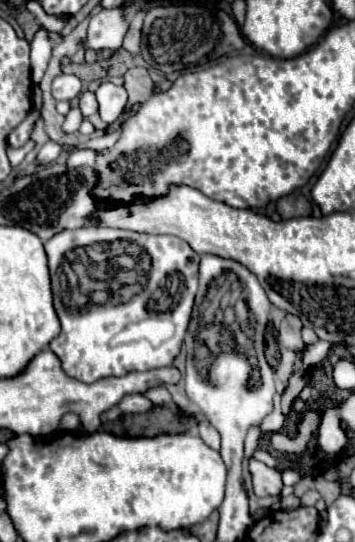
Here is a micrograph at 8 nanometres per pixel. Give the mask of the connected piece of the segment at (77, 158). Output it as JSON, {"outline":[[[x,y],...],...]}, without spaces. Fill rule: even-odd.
{"outline":[[[78,149],[68,157],[66,163],[68,163],[68,167],[82,167],[82,165],[92,167],[96,163],[96,157],[98,157],[98,151],[94,151],[94,149]]]}

